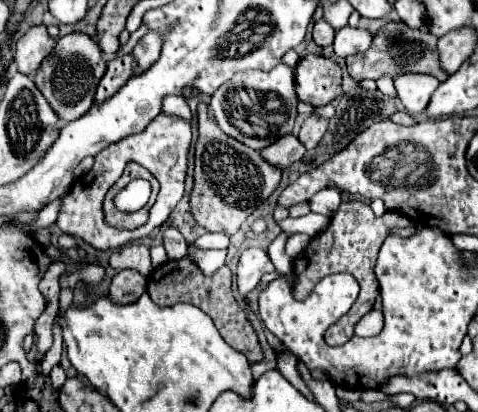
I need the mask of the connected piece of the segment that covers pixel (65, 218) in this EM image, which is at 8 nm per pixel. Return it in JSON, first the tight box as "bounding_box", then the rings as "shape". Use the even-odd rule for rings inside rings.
{"bounding_box":[57,112,191,250],"shape":[[[161,112],[155,120],[151,120],[151,124],[145,128],[145,132],[127,136],[125,140],[111,144],[109,148],[101,150],[95,156],[95,164],[89,170],[89,174],[83,174],[81,178],[77,178],[71,192],[63,198],[63,206],[61,206],[61,212],[57,218],[57,226],[65,234],[77,236],[77,238],[85,240],[87,244],[91,244],[99,250],[119,248],[131,240],[145,238],[153,228],[163,226],[163,222],[169,218],[169,214],[173,212],[173,208],[177,206],[177,202],[183,196],[189,144],[191,144],[191,124],[179,116],[171,116],[171,114]],[[129,162],[137,162],[143,168],[147,168],[159,180],[161,190],[159,190],[157,202],[149,210],[149,220],[135,230],[121,230],[121,228],[113,228],[105,222],[103,198],[105,198],[107,190],[121,178],[125,164],[129,164]]]}

